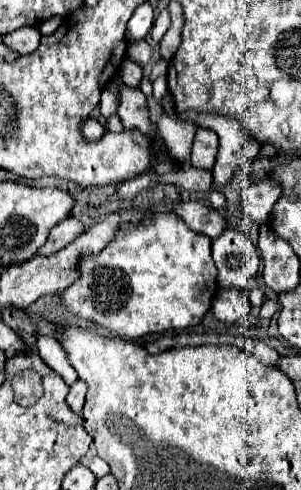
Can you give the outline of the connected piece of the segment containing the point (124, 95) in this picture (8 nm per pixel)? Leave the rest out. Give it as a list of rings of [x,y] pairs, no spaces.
[[[116,75],[110,83],[110,89],[118,91],[118,115],[124,123],[124,129],[140,129],[146,135],[150,135],[150,139],[154,141],[154,147],[160,147],[160,141],[156,137],[156,133],[152,131],[150,125],[150,117],[148,117],[148,109],[146,109],[146,95],[138,89],[138,87],[128,87],[120,75]]]

